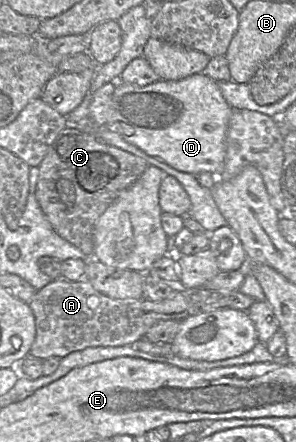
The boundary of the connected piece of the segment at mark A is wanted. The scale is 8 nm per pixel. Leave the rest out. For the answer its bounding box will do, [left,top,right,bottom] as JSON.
[28,279,255,359]

